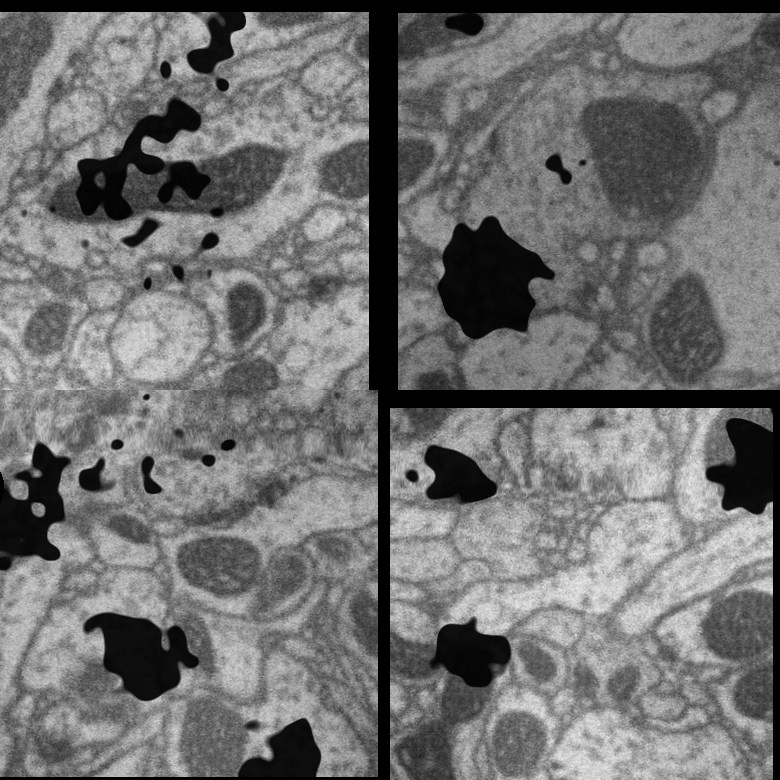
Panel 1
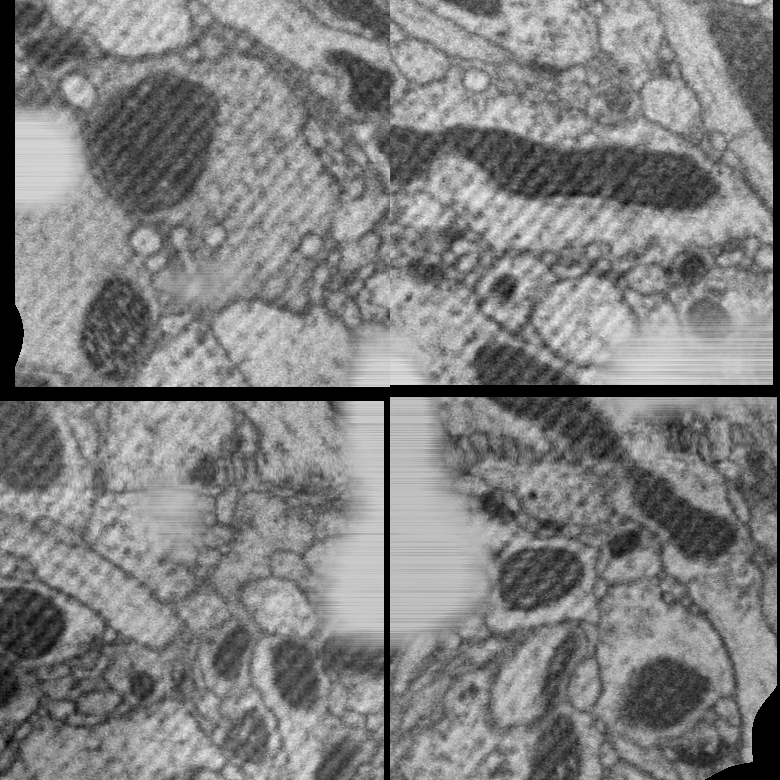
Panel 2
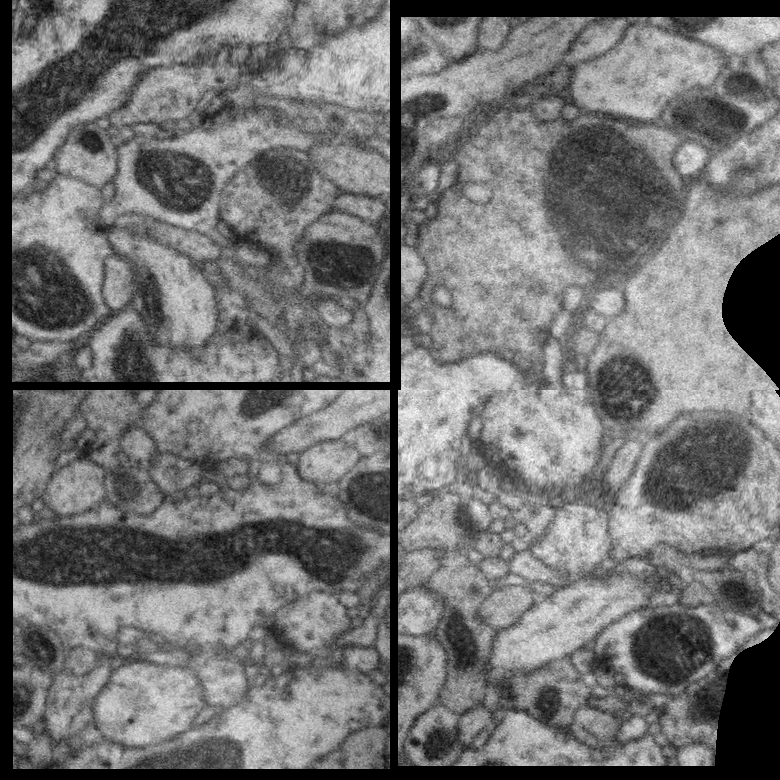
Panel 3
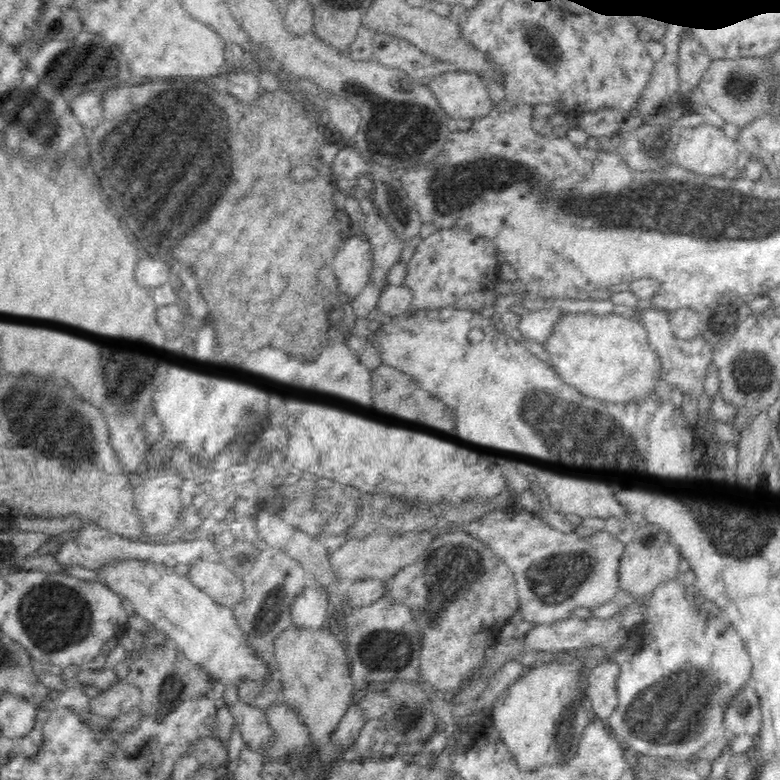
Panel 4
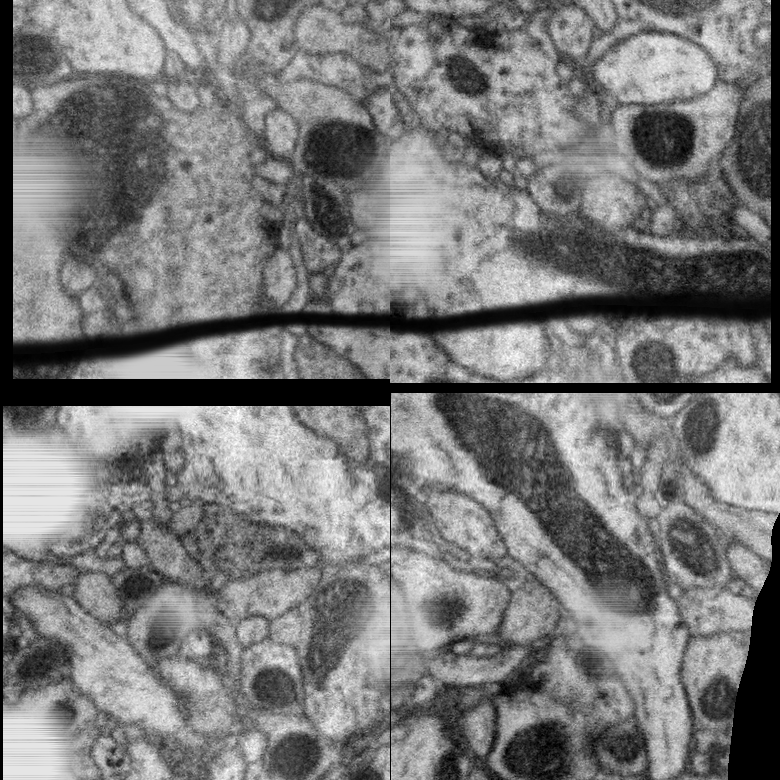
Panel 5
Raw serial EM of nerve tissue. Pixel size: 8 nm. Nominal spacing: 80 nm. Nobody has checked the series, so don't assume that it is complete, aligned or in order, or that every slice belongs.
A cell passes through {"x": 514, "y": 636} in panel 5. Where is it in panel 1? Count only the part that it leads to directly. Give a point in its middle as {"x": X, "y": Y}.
{"x": 120, "y": 536}

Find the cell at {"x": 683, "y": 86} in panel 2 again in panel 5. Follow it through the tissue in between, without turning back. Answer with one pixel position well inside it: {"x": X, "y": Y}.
{"x": 610, "y": 200}

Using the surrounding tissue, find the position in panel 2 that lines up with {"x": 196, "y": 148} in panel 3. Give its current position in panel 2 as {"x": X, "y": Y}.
{"x": 514, "y": 546}

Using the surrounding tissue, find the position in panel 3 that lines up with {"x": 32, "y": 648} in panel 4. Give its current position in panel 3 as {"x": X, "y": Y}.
{"x": 690, "y": 685}

